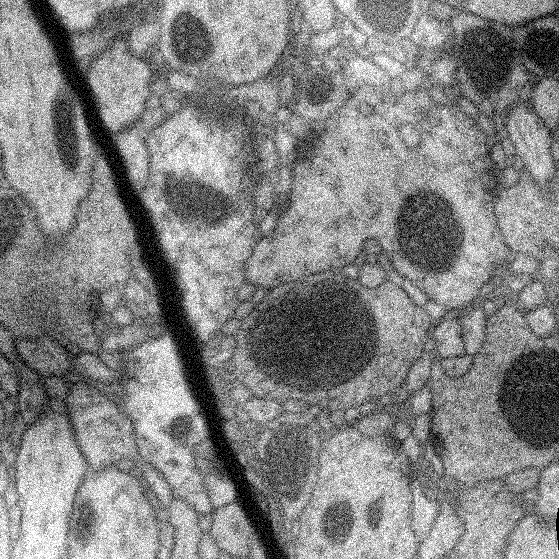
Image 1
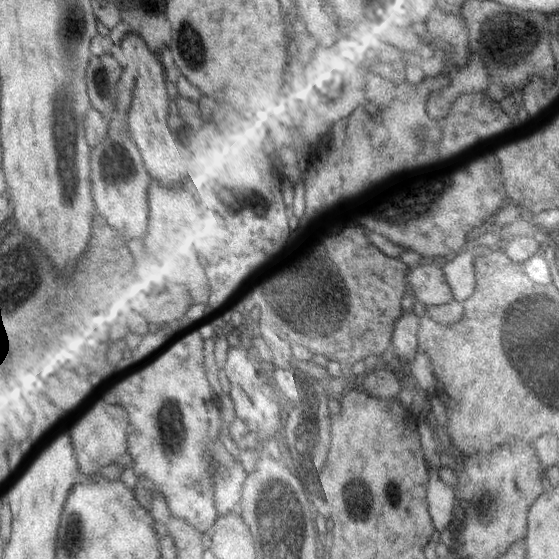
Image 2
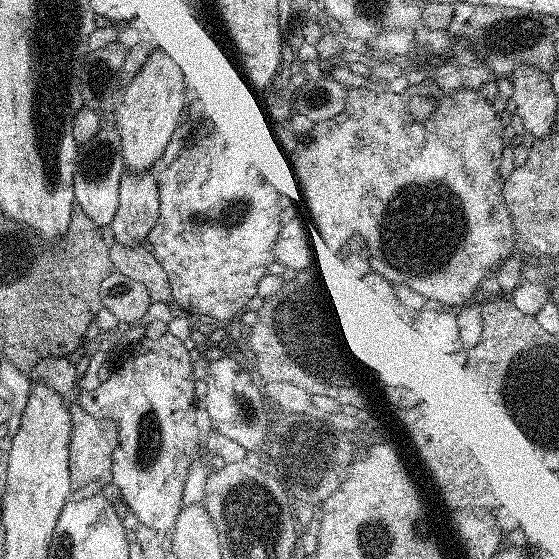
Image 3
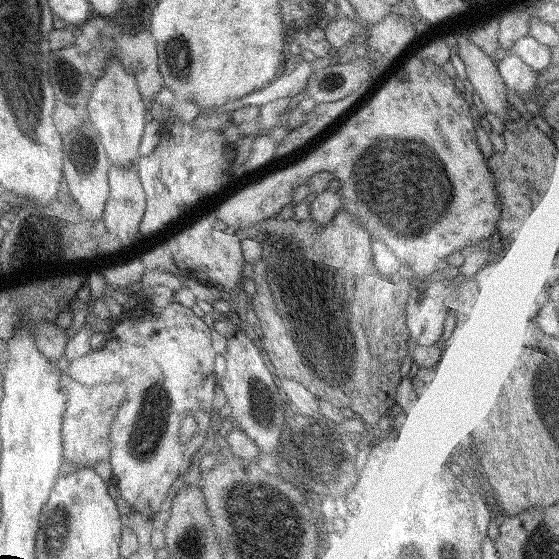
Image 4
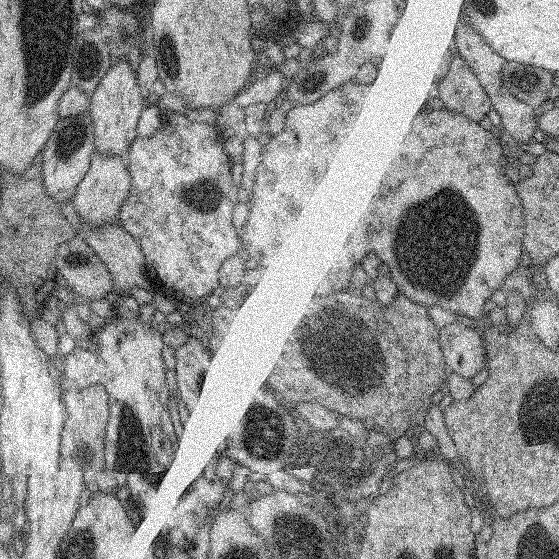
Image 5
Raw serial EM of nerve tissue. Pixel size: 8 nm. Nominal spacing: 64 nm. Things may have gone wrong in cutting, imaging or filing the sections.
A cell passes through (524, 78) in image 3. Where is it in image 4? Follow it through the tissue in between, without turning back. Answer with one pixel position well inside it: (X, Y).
(481, 72)

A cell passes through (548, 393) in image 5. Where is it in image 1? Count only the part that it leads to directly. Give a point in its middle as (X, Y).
(519, 408)

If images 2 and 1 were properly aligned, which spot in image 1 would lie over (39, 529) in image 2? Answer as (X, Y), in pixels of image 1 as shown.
(50, 526)

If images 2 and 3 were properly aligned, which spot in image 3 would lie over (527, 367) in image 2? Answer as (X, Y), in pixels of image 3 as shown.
(527, 417)

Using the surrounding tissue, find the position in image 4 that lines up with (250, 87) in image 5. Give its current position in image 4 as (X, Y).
(277, 85)

